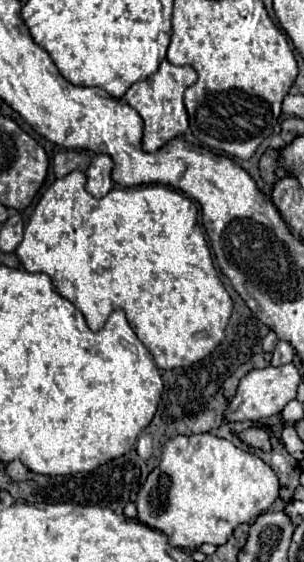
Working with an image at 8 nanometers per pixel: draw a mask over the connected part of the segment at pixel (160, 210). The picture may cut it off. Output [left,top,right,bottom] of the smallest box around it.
[18,171,232,369]

